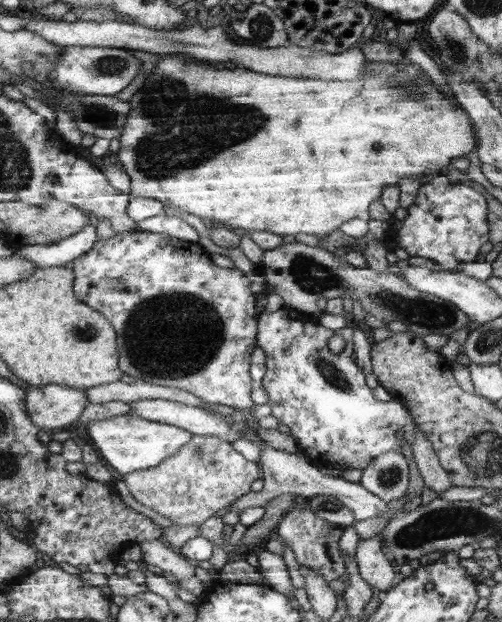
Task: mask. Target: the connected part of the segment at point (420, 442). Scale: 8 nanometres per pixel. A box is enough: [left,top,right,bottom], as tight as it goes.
[412,427,455,494]

